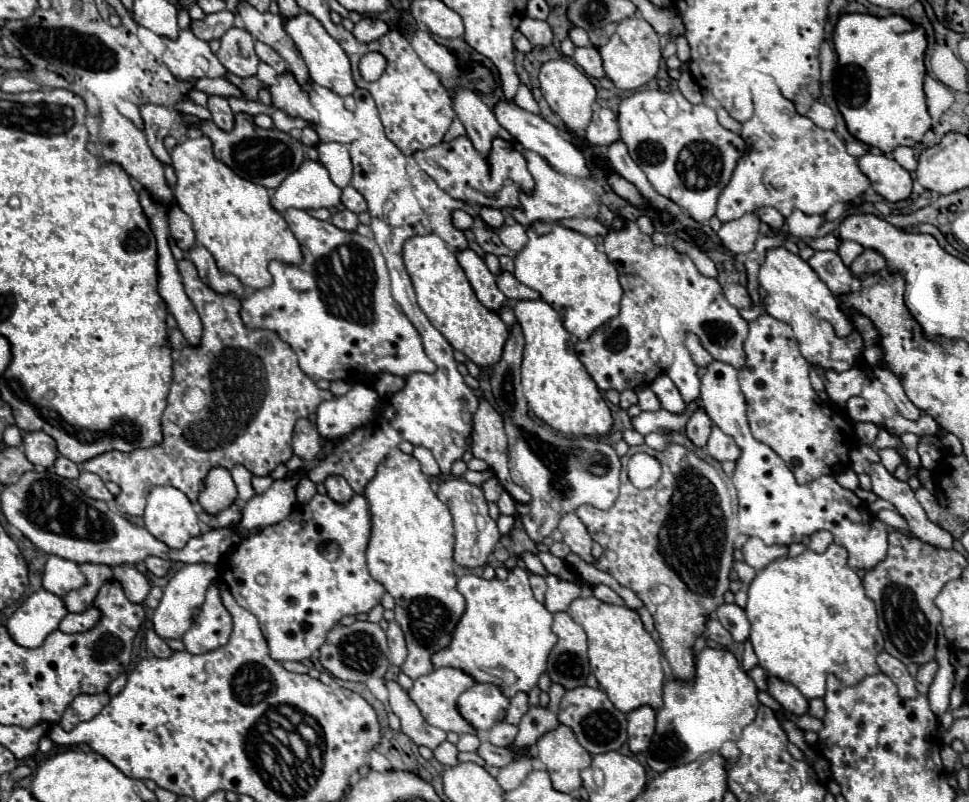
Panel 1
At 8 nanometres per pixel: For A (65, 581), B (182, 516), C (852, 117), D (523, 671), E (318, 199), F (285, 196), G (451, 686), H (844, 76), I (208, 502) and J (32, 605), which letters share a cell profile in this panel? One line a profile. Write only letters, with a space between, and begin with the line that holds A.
A
B
C H
D
E F
G
I
J

